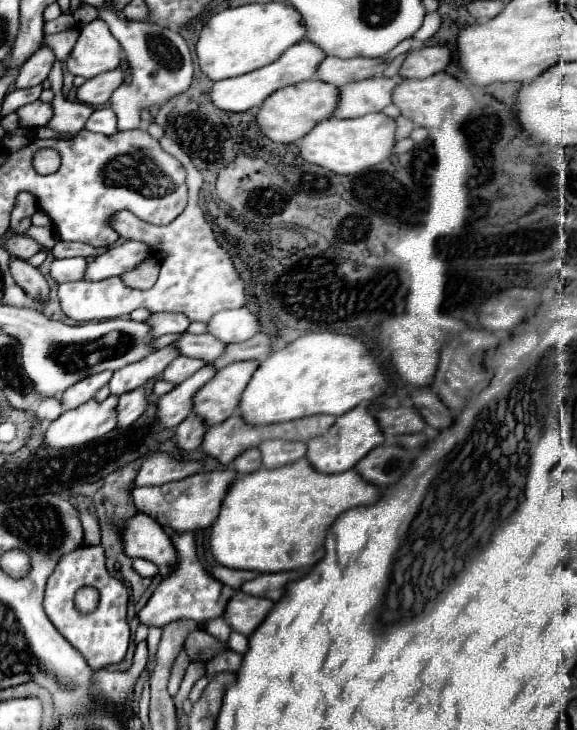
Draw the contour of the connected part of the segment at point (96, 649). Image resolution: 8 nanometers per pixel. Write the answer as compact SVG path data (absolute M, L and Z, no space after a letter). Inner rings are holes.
M79 546L67 556L61 556L57 568L49 576L47 584L47 596L45 596L45 612L53 626L59 630L59 634L83 654L87 664L93 670L101 670L109 664L117 664L125 658L127 646L129 646L129 624L127 624L127 602L129 592L125 584L117 578L111 578L111 574L105 568L105 554L101 546ZM91 586L99 592L99 604L93 612L81 614L75 604L75 592L79 588Z

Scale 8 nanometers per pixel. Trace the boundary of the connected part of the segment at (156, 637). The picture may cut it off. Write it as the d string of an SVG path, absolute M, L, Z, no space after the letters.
M151 627L148 629L149 633L146 641L149 650L149 666L147 666L147 672L149 672L149 676L151 676L151 672L153 672L155 667L155 654L161 639L162 628Z

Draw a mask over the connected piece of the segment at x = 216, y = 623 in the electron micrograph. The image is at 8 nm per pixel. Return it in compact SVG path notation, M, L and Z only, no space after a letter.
M215 618L215 620L205 622L205 630L207 630L211 636L215 636L219 642L223 642L223 644L227 644L229 634L231 634L231 626L227 624L225 618Z

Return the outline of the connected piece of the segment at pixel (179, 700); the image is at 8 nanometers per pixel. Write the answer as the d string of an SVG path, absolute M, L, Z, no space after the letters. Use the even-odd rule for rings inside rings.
M189 664L189 668L187 668L187 672L185 672L185 678L183 678L183 682L181 682L181 688L179 688L177 696L175 696L177 710L183 710L183 702L185 702L185 698L189 696L189 690L193 688L193 684L195 684L203 674L205 674L205 666L203 666L203 664Z

